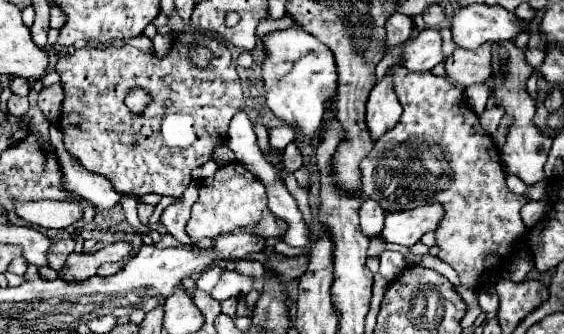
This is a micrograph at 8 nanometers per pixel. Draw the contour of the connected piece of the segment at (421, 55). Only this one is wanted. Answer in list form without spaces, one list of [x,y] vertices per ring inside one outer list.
[[[424,29],[412,45],[404,49],[404,63],[410,71],[430,71],[444,59],[442,35],[436,29]]]

